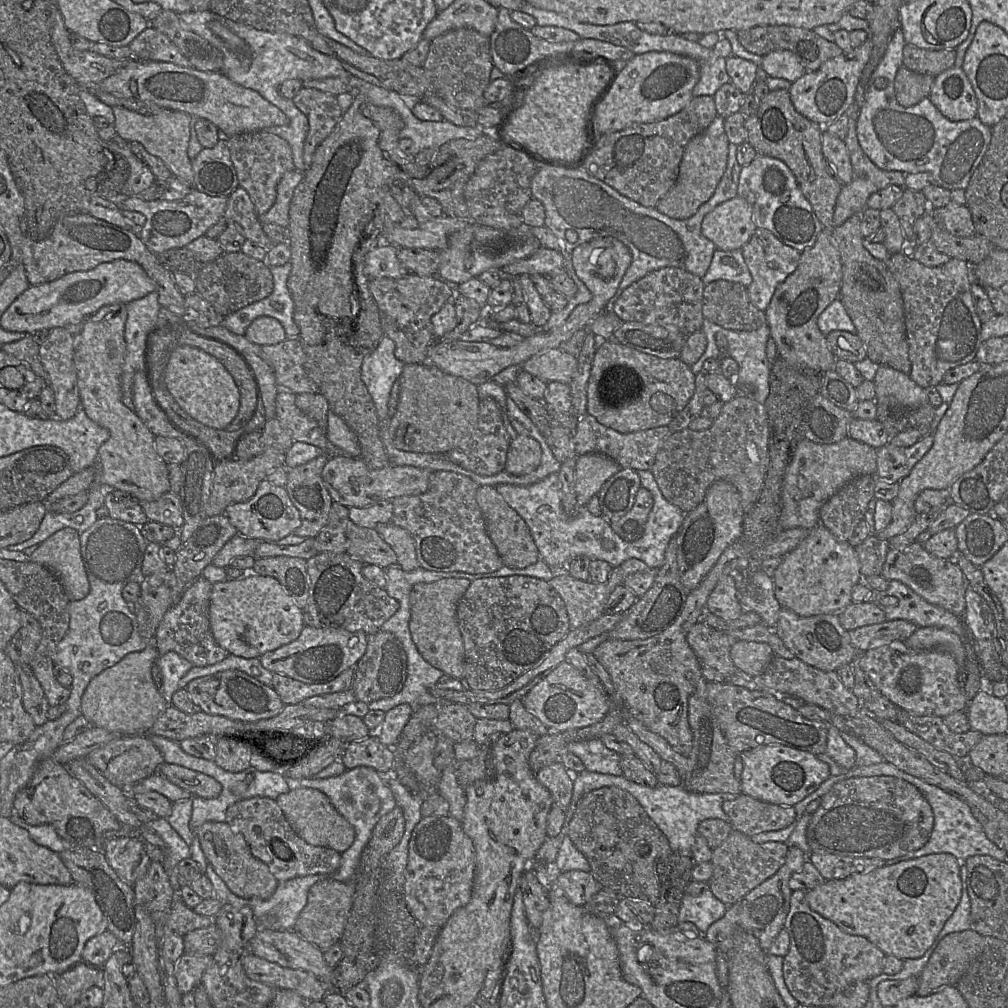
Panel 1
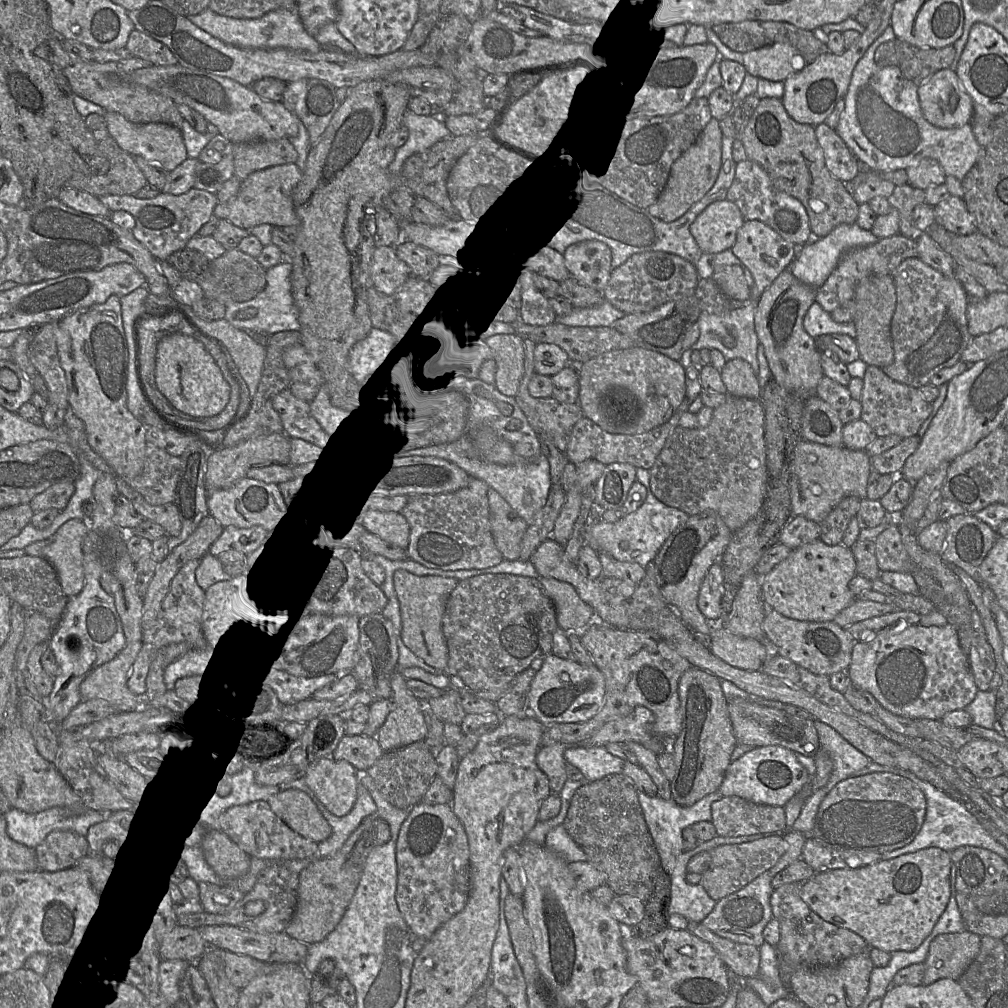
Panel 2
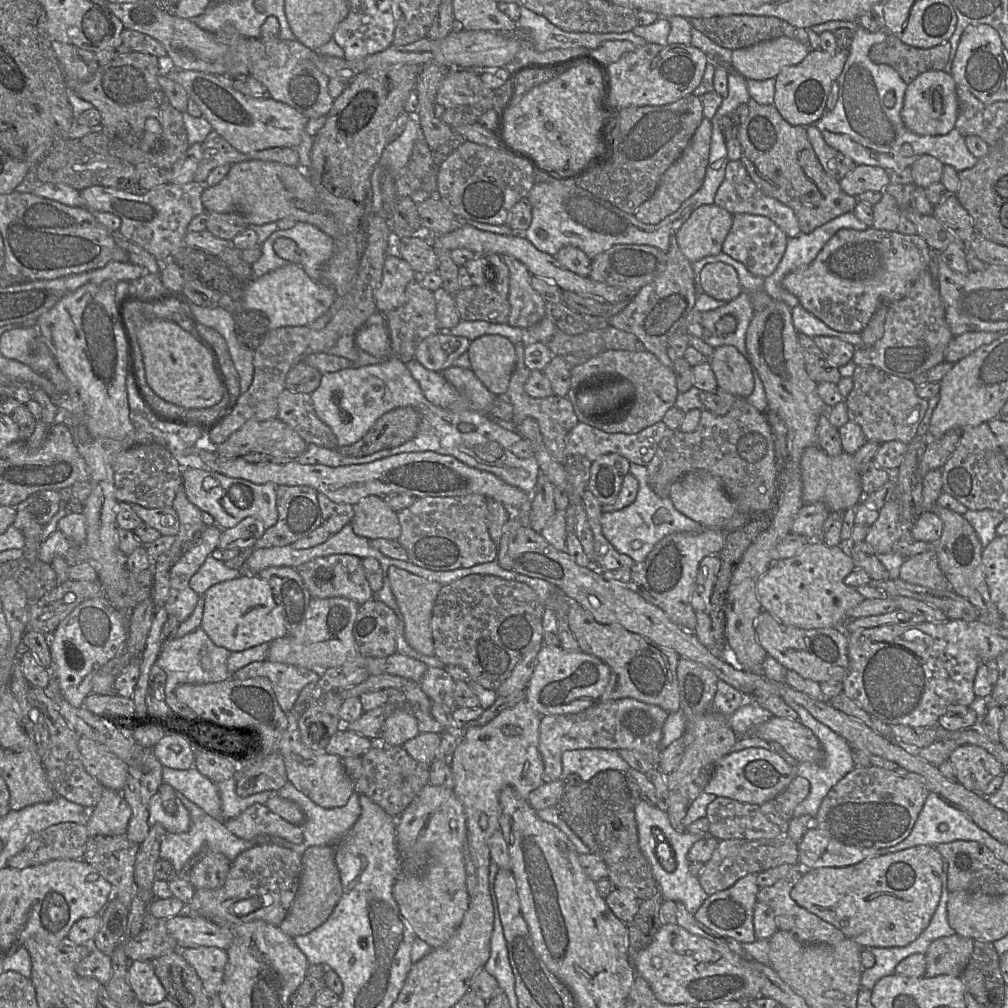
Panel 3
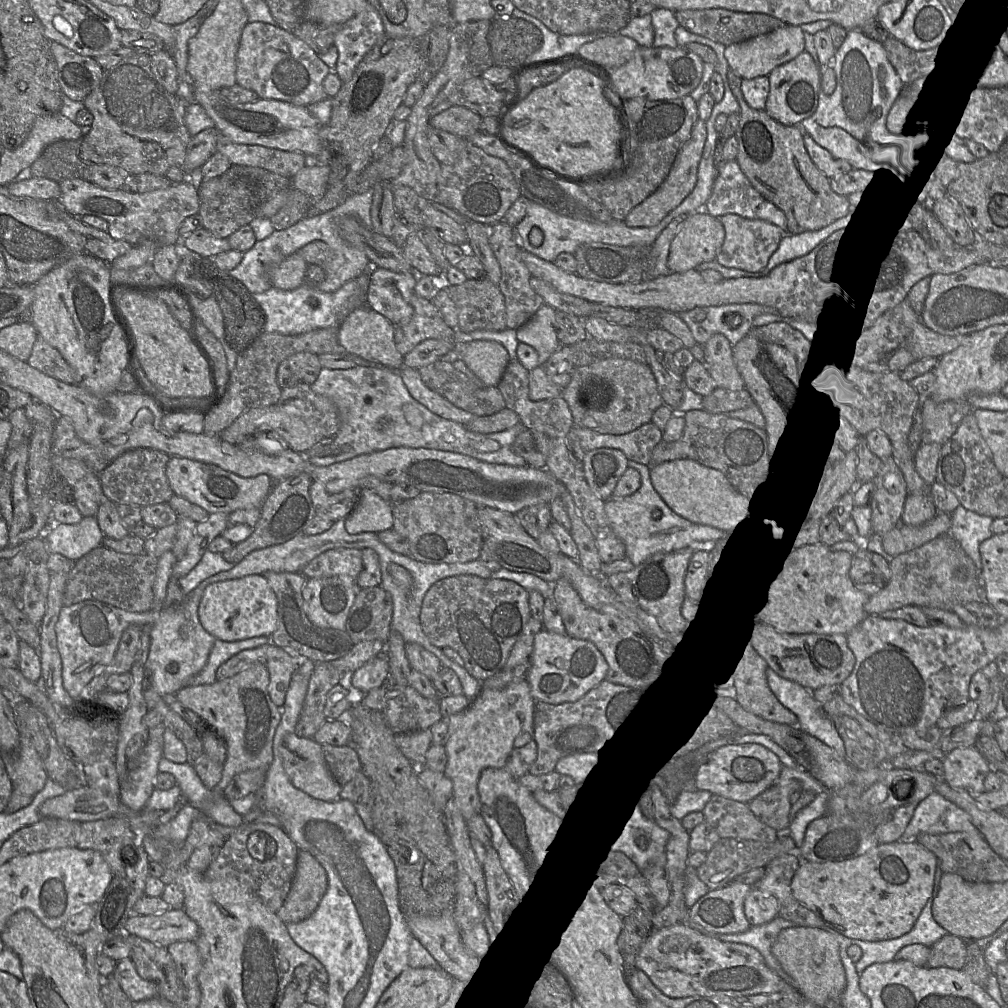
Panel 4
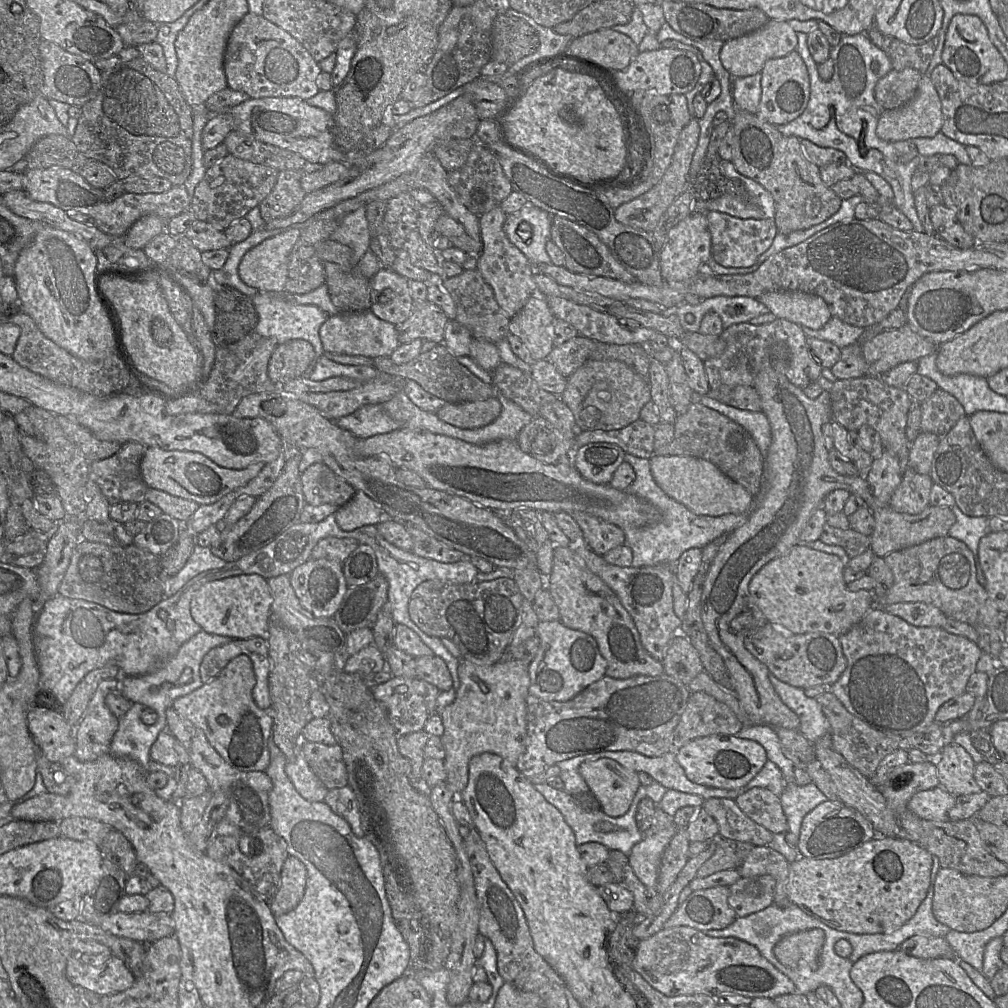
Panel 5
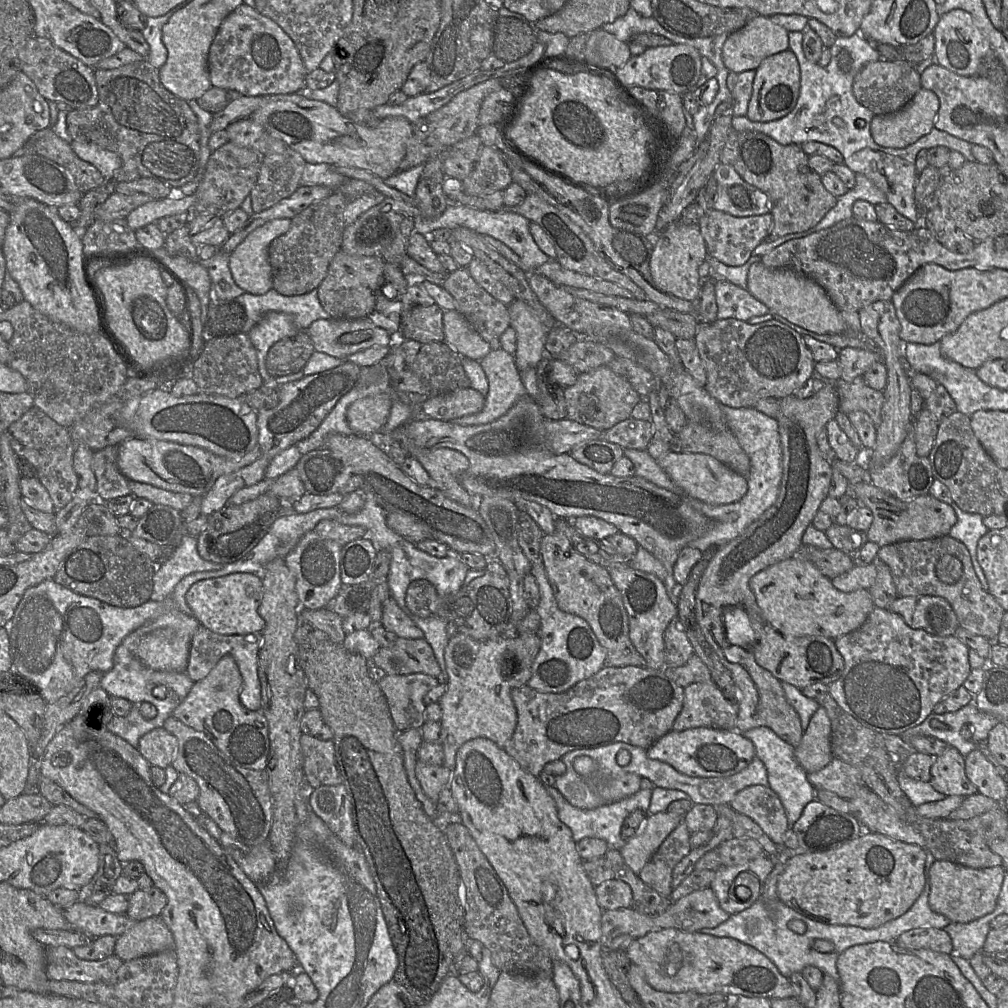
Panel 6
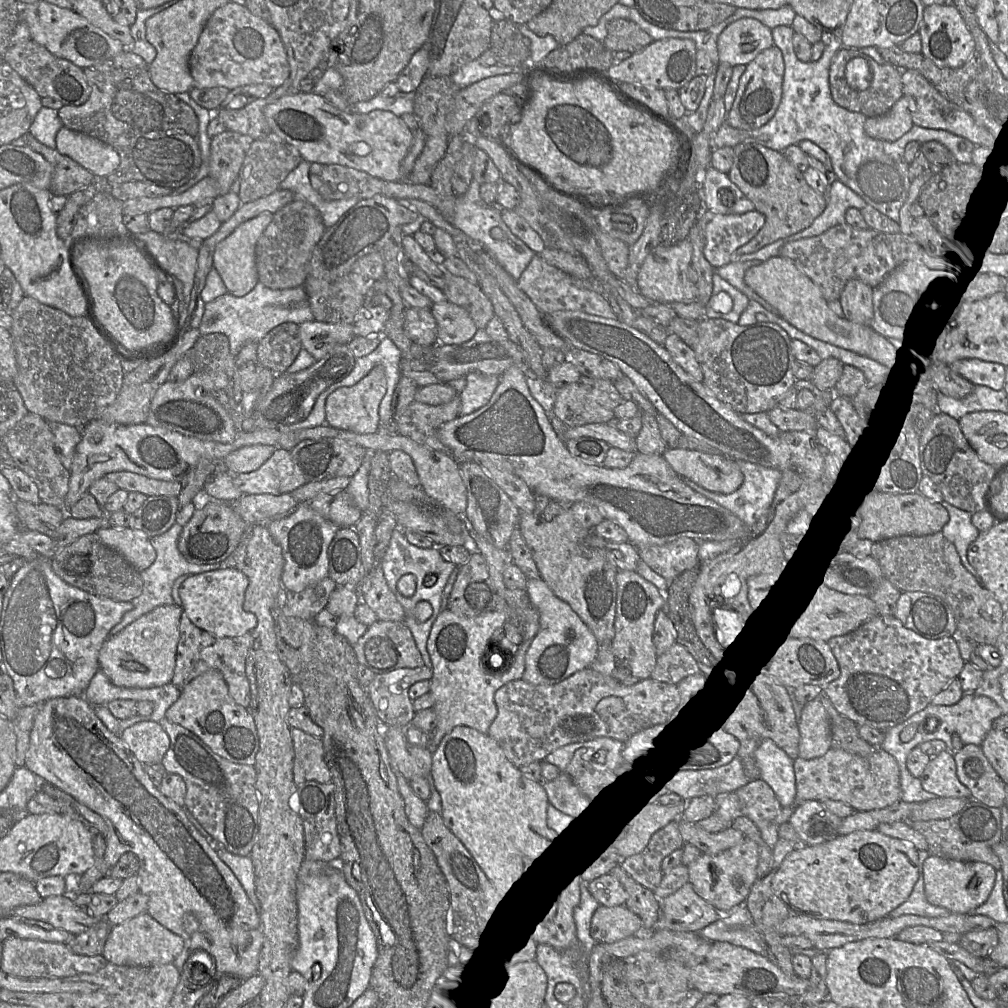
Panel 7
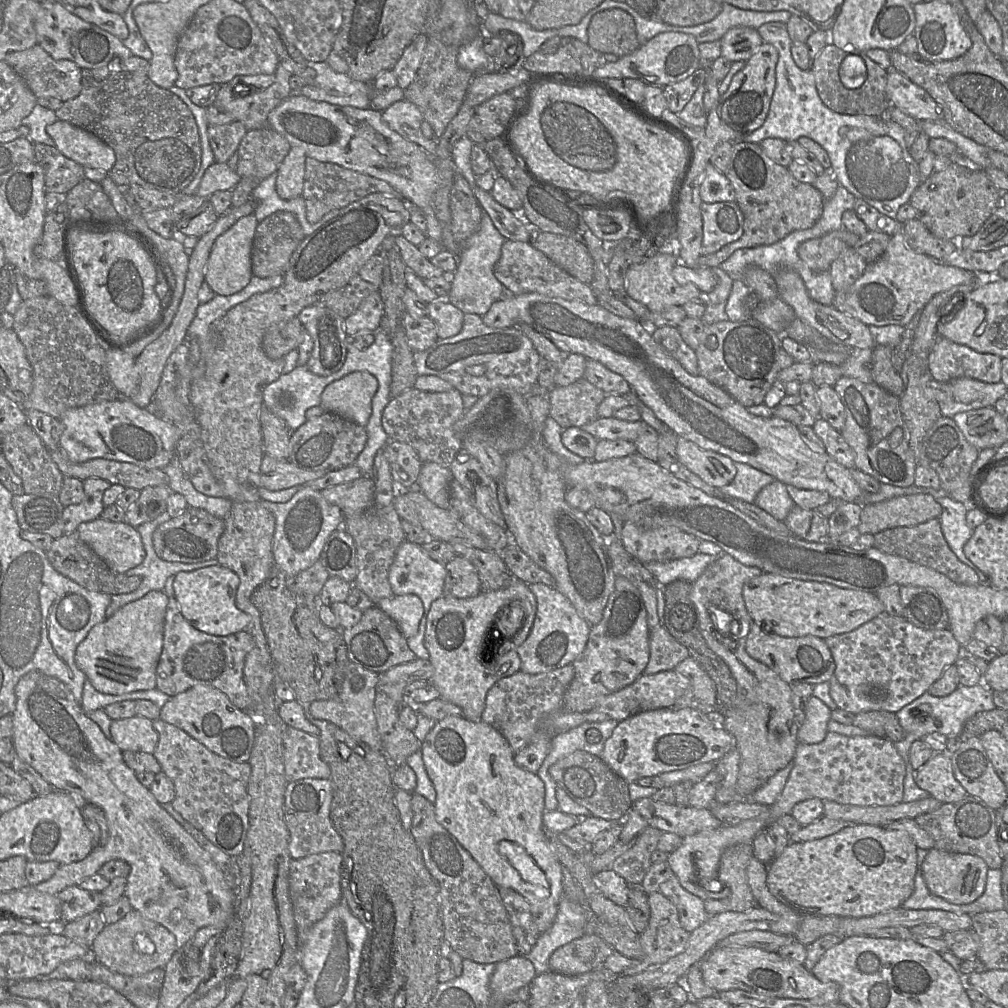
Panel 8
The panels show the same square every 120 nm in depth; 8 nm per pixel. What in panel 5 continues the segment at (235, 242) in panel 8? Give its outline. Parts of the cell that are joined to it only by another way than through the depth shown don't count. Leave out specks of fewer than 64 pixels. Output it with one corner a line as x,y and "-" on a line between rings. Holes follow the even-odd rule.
290,227
250,249
239,264
240,279
258,292
285,292
289,257
299,236
299,229

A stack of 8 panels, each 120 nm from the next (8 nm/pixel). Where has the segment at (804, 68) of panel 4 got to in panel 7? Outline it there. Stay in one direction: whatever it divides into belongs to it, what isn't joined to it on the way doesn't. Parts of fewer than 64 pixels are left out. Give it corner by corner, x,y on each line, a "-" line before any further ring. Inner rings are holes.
772,46
765,49
746,65
742,74
726,123
733,128
754,130
764,126
775,115
782,99
782,85
785,65
781,50

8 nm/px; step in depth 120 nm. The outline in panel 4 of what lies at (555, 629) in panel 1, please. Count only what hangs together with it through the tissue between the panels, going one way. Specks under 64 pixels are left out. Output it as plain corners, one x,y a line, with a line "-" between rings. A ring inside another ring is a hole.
458,575
441,579
426,592
419,620
421,628
436,647
455,650
463,659
464,667
480,683
501,671
516,642
532,617
529,592
515,582
501,579
484,579
475,575

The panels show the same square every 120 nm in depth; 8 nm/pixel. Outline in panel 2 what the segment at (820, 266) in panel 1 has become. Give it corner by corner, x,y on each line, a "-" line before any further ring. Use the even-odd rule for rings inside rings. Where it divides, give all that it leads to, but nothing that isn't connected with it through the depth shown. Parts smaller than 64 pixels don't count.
786,269
763,292
756,304
754,317
755,331
759,343
764,347
772,379
789,392
805,400
816,394
817,385
824,377
820,350
817,348
815,339
803,327
805,315
815,302
816,290
817,288
812,288
799,281
789,269

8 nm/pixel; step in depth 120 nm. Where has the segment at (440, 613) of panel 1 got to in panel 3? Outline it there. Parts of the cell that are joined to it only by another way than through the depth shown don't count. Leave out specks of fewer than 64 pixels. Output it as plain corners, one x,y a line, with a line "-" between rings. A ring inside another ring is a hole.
395,566
388,568
387,576
403,618
404,636
407,643
420,654
434,656
434,641
430,623
436,598
443,585
438,582
429,581

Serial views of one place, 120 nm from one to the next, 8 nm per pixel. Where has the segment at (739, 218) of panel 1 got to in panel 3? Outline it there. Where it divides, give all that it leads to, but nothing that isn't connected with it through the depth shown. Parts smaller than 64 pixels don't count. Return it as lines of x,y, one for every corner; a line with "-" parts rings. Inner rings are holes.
716,204
702,205
692,212
676,232
677,244
694,263
722,252
722,245
733,224
733,214

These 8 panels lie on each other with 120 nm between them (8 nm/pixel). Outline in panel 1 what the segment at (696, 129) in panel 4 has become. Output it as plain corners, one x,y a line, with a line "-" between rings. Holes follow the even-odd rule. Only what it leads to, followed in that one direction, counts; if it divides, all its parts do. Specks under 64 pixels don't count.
717,116
704,131
689,141
675,185
655,206
659,212
673,219
684,220
693,216
712,197
726,170
729,155
730,142
725,133
724,119

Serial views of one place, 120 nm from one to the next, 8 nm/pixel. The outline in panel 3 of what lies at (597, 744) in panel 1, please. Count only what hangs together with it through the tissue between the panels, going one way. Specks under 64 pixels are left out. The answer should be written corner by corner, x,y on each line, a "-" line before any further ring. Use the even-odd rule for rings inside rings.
579,749
569,750
562,754
563,781
568,775
575,773
583,782
587,782
597,773
605,770
617,770
628,773
630,766
621,758
616,750

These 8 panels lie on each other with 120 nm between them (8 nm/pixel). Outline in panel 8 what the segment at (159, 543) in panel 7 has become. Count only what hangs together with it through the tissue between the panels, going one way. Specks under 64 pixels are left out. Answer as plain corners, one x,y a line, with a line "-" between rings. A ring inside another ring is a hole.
165,512
155,520
144,523
136,528
141,536
146,556
140,565
125,572
125,575
128,577
138,576
141,578
141,583
140,586
131,593
111,596
111,603
106,609
107,618
111,617
125,604
142,598
150,591
163,591
166,581
170,576
175,576
179,572
190,572
208,566
220,565
217,559
186,564
169,562
159,558
153,547
153,533
160,524
170,518
173,517
169,517
167,512

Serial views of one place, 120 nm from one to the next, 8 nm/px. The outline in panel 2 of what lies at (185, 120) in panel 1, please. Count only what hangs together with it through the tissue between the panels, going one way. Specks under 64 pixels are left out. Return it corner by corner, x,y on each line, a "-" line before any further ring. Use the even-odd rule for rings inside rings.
106,111
106,129
119,147
132,156
157,163
166,171
174,170
188,158
182,132
180,129
165,123
135,124
116,112

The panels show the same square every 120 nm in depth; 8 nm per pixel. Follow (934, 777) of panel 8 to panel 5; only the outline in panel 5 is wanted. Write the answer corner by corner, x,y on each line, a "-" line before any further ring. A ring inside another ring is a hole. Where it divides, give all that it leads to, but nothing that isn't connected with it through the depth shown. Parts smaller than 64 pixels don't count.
956,744
944,746
935,759
939,786
955,797
981,792
974,778
976,763
971,755

